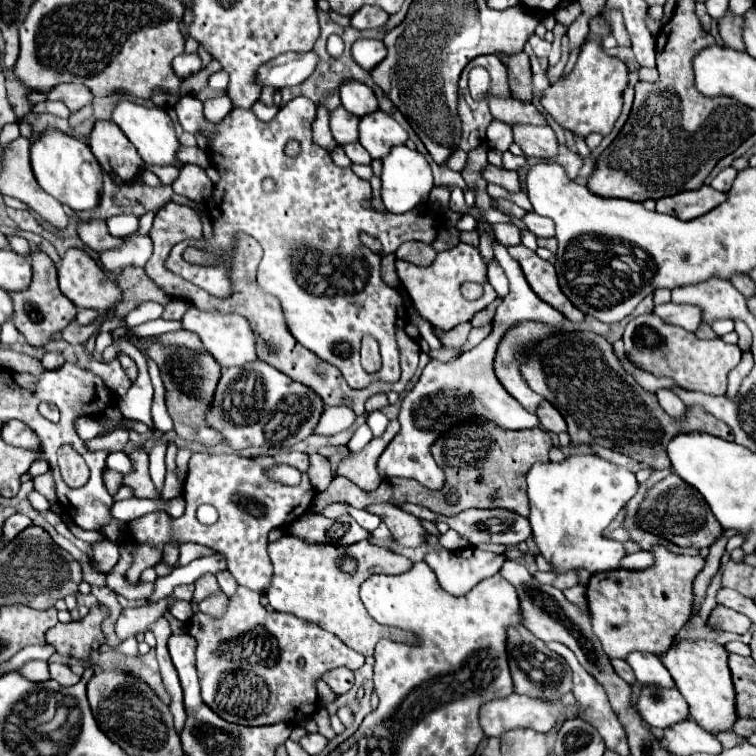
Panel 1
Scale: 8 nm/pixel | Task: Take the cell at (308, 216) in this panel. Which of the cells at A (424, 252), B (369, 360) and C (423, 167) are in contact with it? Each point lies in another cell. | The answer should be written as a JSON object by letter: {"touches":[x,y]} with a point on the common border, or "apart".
{"A":{"touches":[412,240]},"B":{"touches":[380,354]},"C":{"touches":[400,213]}}

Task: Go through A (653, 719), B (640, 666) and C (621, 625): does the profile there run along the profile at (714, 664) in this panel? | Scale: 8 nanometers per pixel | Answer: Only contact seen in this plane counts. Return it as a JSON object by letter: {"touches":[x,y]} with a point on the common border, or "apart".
{"A":{"touches":[684,700]},"B":{"touches":[668,672]},"C":{"touches":[669,648]}}

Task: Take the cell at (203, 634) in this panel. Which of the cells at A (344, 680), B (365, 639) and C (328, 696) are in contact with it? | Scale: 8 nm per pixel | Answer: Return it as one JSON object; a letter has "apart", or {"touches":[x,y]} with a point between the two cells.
{"A":{"touches":[336,667]},"B":{"touches":[323,628]},"C":{"touches":[317,690]}}

